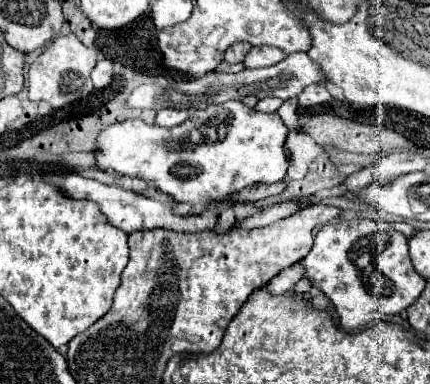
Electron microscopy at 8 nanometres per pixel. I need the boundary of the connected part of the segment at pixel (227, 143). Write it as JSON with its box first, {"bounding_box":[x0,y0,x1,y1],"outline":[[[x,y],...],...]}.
{"bounding_box":[95,101,287,215],"outline":[[[227,101],[195,111],[185,123],[173,129],[145,125],[141,121],[115,123],[97,137],[99,155],[95,163],[99,169],[113,169],[121,175],[153,181],[159,191],[175,197],[179,203],[189,205],[189,213],[197,215],[207,211],[211,205],[229,199],[231,193],[241,191],[249,185],[281,181],[287,173],[287,155],[283,149],[285,137],[287,127],[277,113],[261,113],[241,101]]]}

